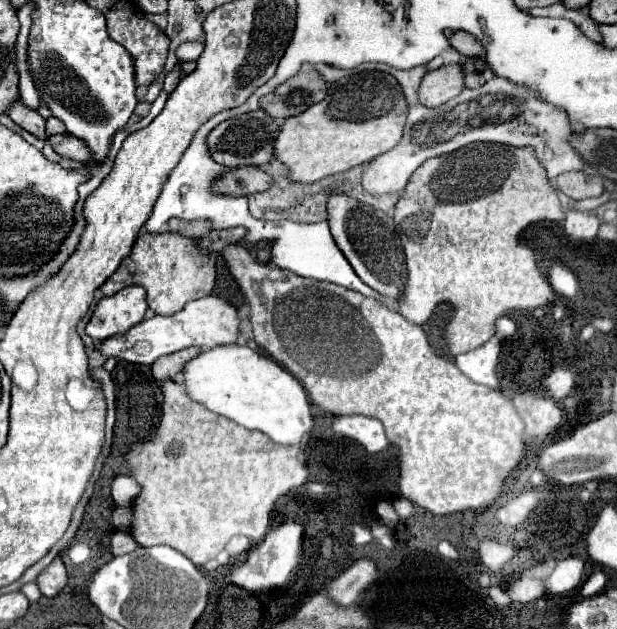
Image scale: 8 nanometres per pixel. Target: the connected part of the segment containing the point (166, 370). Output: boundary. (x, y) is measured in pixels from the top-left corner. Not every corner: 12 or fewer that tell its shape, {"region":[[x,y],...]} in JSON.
{"region":[[187,348],[153,362],[153,378],[161,384],[183,372],[201,352]]}

